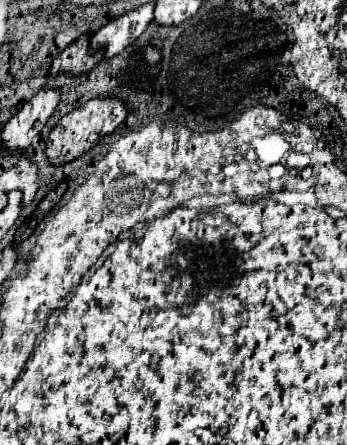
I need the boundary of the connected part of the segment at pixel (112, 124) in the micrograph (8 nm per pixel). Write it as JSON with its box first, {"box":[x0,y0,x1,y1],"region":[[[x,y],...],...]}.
{"box":[47,97,129,165],"region":[[[95,97],[89,103],[81,105],[79,109],[67,113],[49,135],[49,141],[47,141],[49,161],[63,165],[71,159],[77,159],[81,153],[91,149],[89,135],[99,135],[97,139],[101,139],[103,135],[113,133],[127,119],[127,113],[129,113],[129,109],[125,107],[125,101],[121,101],[119,97]]]}

